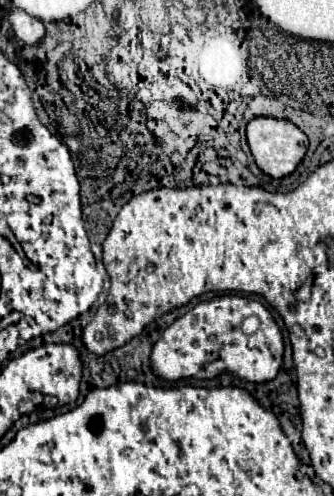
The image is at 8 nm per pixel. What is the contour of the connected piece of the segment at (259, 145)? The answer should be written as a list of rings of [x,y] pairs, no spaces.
[[[255,116],[249,124],[247,124],[247,142],[251,148],[251,154],[257,162],[257,166],[273,176],[273,178],[283,178],[287,174],[291,174],[297,164],[303,160],[309,140],[307,134],[303,130],[299,130],[293,122],[289,120],[281,120],[281,118],[271,118],[271,116]]]

